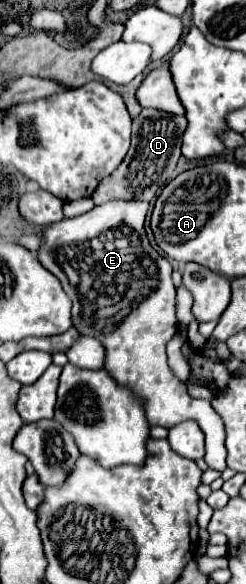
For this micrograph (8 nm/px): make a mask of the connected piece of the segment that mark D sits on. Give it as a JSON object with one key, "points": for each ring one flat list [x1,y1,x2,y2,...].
{"points":[[142,109,132,125,132,145,114,173,104,177,104,181,92,193,96,205,112,199,144,199,150,201,160,187,164,187,176,169,182,145,182,133,186,129,186,117,168,115,166,111]]}

